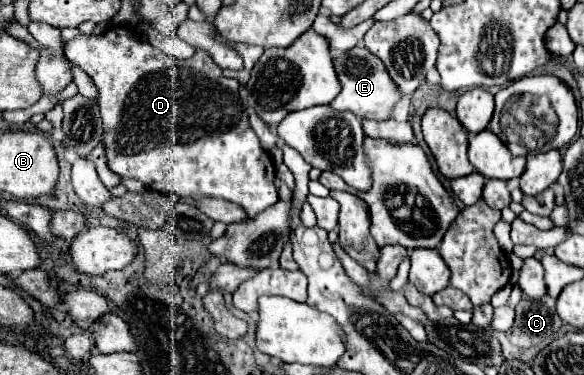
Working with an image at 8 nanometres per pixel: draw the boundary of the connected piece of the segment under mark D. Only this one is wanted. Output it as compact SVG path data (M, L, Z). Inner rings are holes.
M115 26L115 28L107 30L107 32L103 32L101 36L81 34L81 36L73 38L73 40L69 40L65 44L65 54L69 56L71 62L79 62L79 68L91 76L91 80L95 82L95 86L99 90L99 100L97 102L99 102L99 108L101 108L101 118L103 118L103 128L105 128L103 142L105 142L105 148L107 148L109 168L115 174L137 178L137 180L141 180L151 190L169 192L169 194L179 196L179 198L193 198L195 200L195 198L201 198L201 196L217 196L217 198L223 198L223 200L239 204L247 212L249 218L253 218L255 214L259 214L261 210L265 210L267 206L271 206L271 204L275 204L279 200L275 184L273 184L273 178L275 178L273 160L261 148L257 134L249 126L249 116L245 112L245 106L241 106L241 98L239 98L239 82L225 78L221 74L221 68L213 62L213 58L211 58L209 52L197 48L195 54L191 58L187 58L187 60L171 58L163 50L155 48L153 44L149 44L149 40L143 38L139 32L133 34L133 30L127 28L127 26Z

